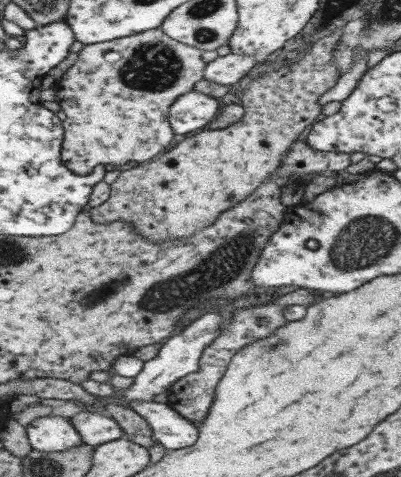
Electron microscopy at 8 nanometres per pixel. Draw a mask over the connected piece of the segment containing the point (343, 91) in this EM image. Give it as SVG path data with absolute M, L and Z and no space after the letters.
M358 47L358 49L354 49L354 57L352 58L354 58L352 67L348 67L346 73L342 73L338 76L334 86L318 96L318 105L320 105L320 108L322 108L323 105L326 105L326 103L330 103L330 101L341 102L346 99L354 89L354 86L358 83L360 77L362 77L362 74L367 69L367 56L364 55L364 51Z

